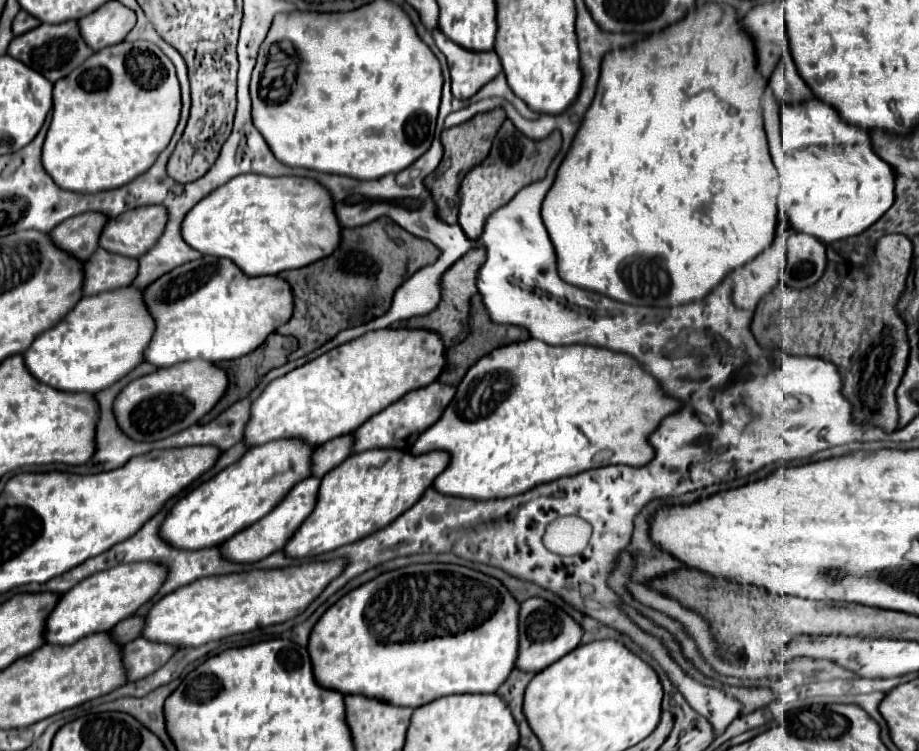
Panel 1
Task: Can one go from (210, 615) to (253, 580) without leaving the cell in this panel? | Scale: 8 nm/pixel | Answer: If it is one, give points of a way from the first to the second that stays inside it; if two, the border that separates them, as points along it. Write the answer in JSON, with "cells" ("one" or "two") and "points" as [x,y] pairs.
{"cells":"one","points":[[209,612],[204,597]]}

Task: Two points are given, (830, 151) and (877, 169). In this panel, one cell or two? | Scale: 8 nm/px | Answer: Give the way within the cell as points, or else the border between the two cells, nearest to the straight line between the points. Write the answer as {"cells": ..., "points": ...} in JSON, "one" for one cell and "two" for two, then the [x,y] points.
{"cells":"one","points":[[837,164],[871,170]]}

